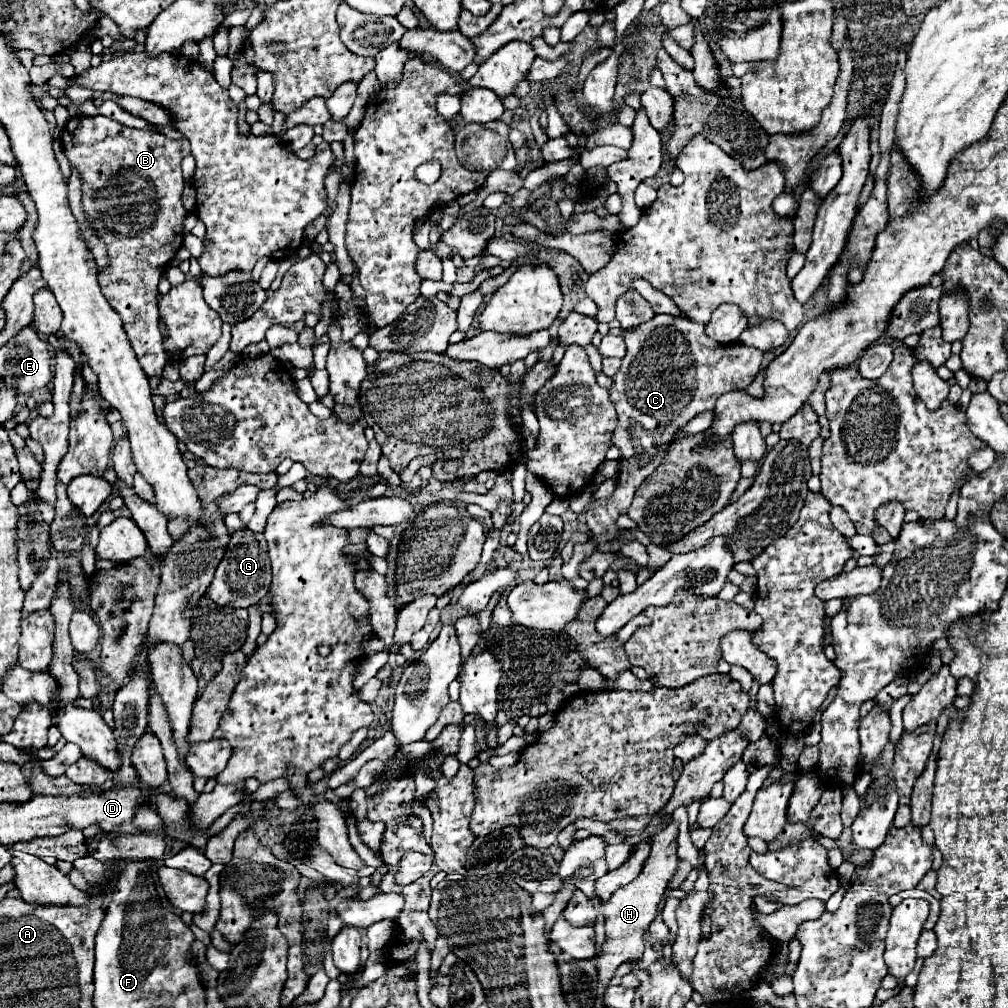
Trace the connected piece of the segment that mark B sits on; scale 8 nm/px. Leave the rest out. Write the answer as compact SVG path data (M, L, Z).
M77 115L63 127L61 143L71 165L83 175L83 209L87 221L109 249L111 265L99 271L99 287L109 305L119 313L143 371L149 377L161 377L167 355L163 353L163 337L159 331L157 283L169 267L167 261L171 261L183 245L183 219L187 211L181 205L181 159L191 151L189 141L185 137L169 139L155 131L131 129L103 115Z

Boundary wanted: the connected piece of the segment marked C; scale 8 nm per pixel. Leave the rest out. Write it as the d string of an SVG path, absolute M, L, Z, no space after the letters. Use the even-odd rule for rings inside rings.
M655 315L651 321L631 327L625 331L627 355L623 365L613 377L613 387L609 389L611 401L619 417L617 429L613 433L613 445L621 451L617 489L609 499L595 499L585 513L587 527L593 531L593 539L577 543L571 558L564 562L561 571L576 590L585 590L587 581L579 575L579 565L585 557L596 552L606 541L619 539L623 543L635 541L631 531L621 531L617 527L619 515L627 513L633 495L641 481L657 469L659 463L643 463L639 459L659 459L665 455L667 445L673 435L687 425L695 415L713 409L717 397L729 391L743 391L759 373L763 351L747 347L741 343L717 345L705 335L705 325L695 323L687 317Z

